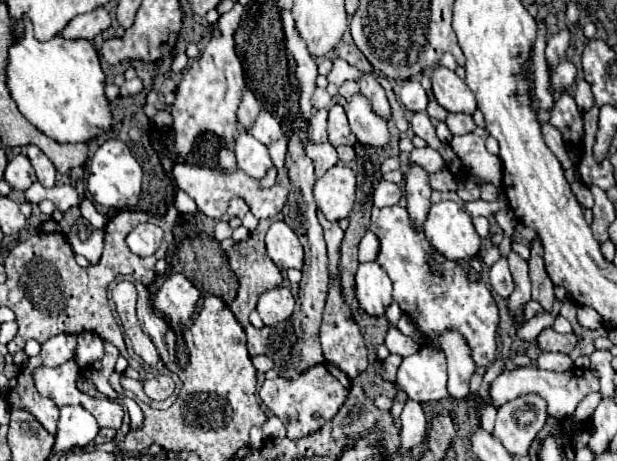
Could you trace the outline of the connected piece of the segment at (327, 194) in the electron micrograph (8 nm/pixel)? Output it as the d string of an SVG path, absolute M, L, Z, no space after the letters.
M334 165L314 185L314 199L326 219L338 221L350 215L356 195L356 175L346 165Z

